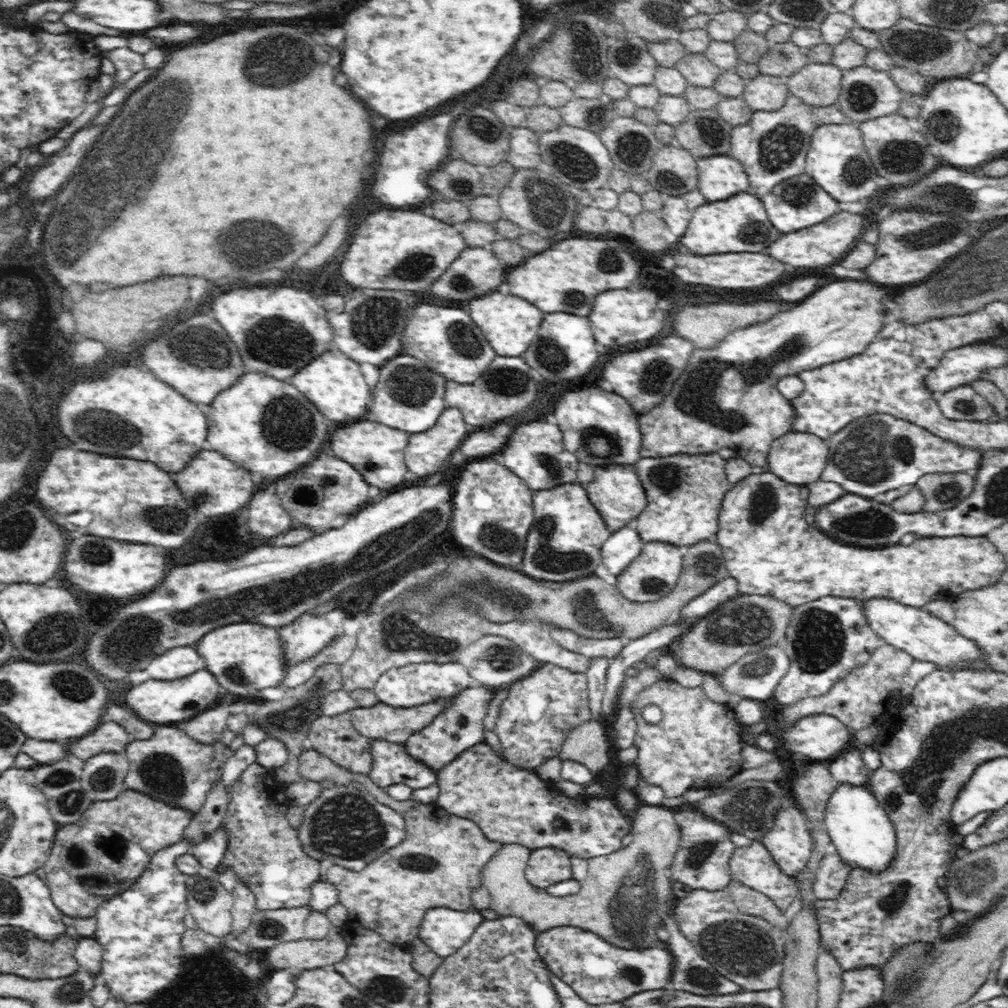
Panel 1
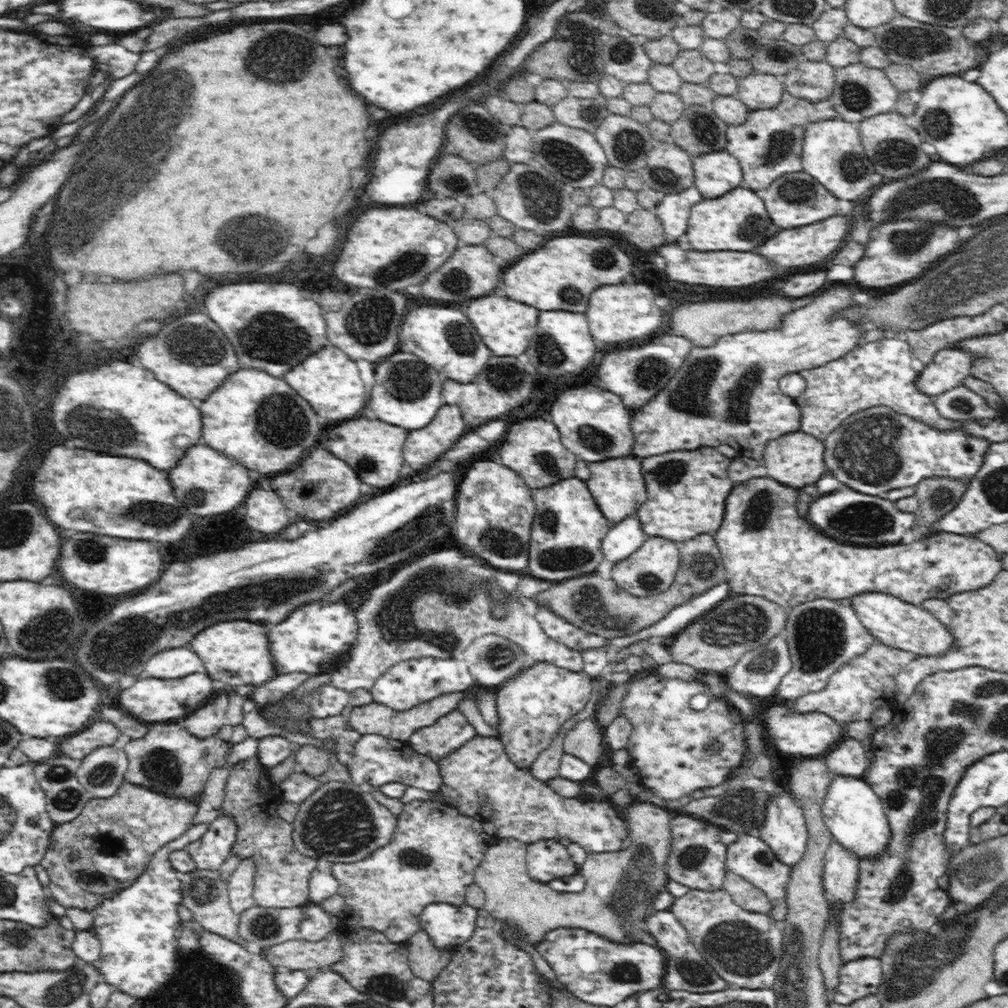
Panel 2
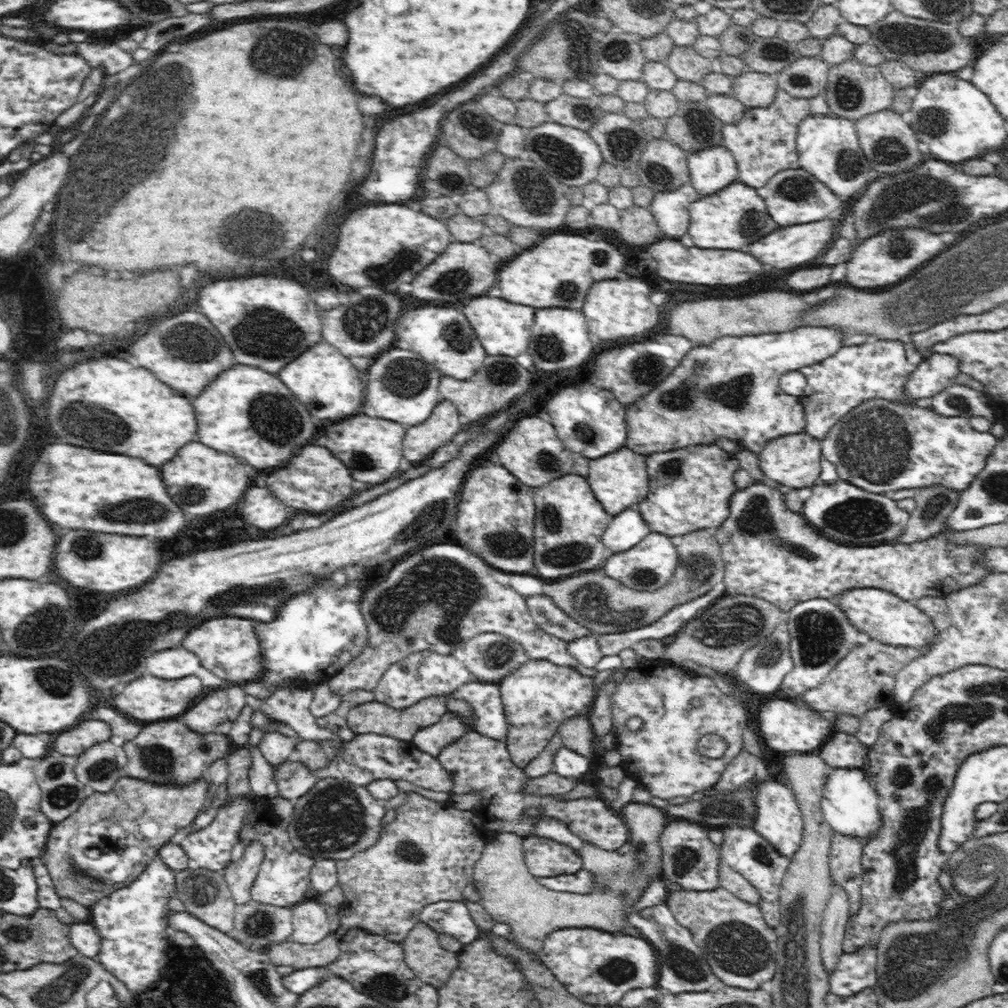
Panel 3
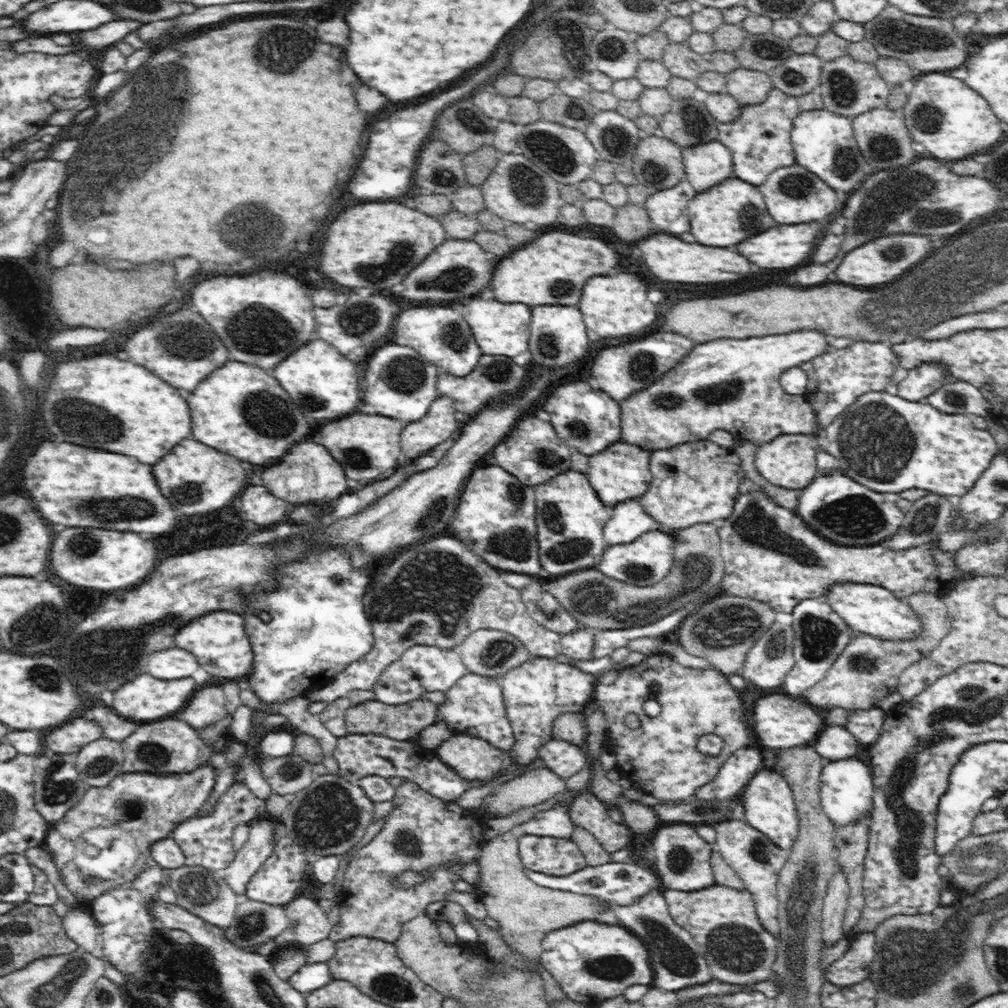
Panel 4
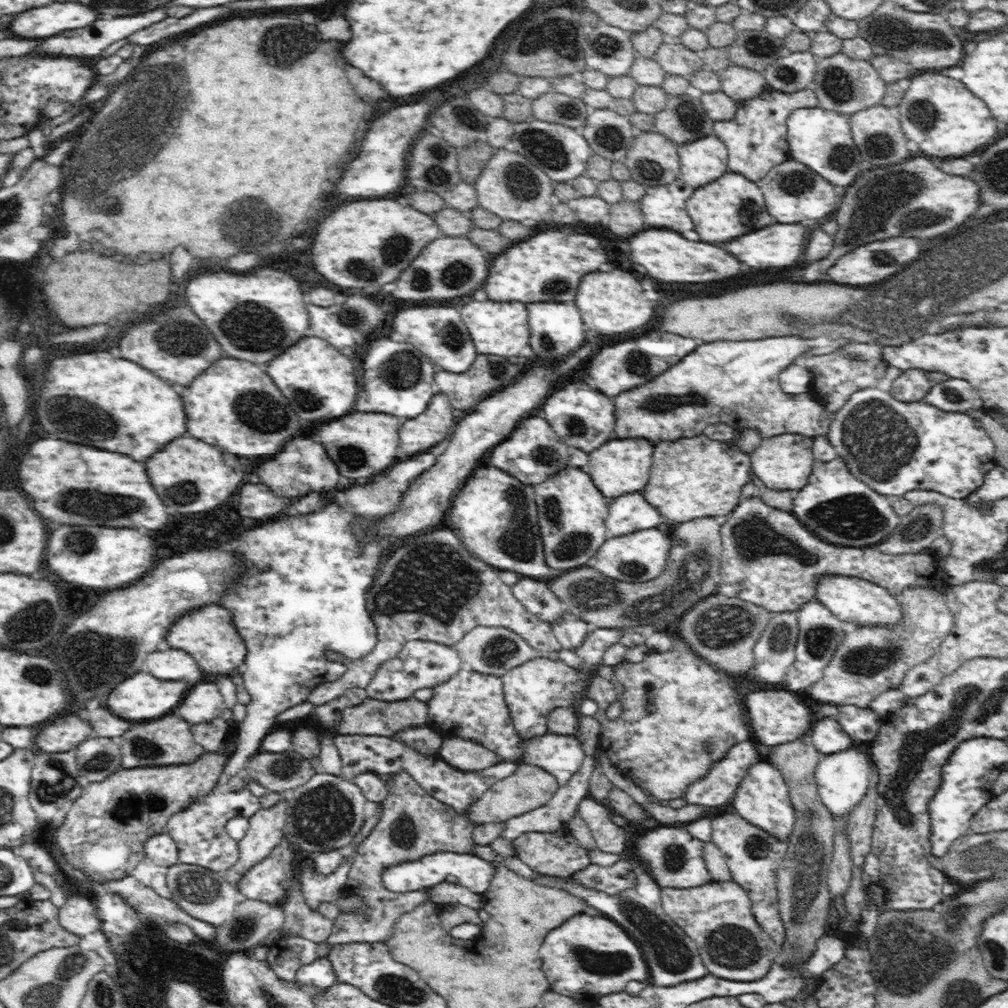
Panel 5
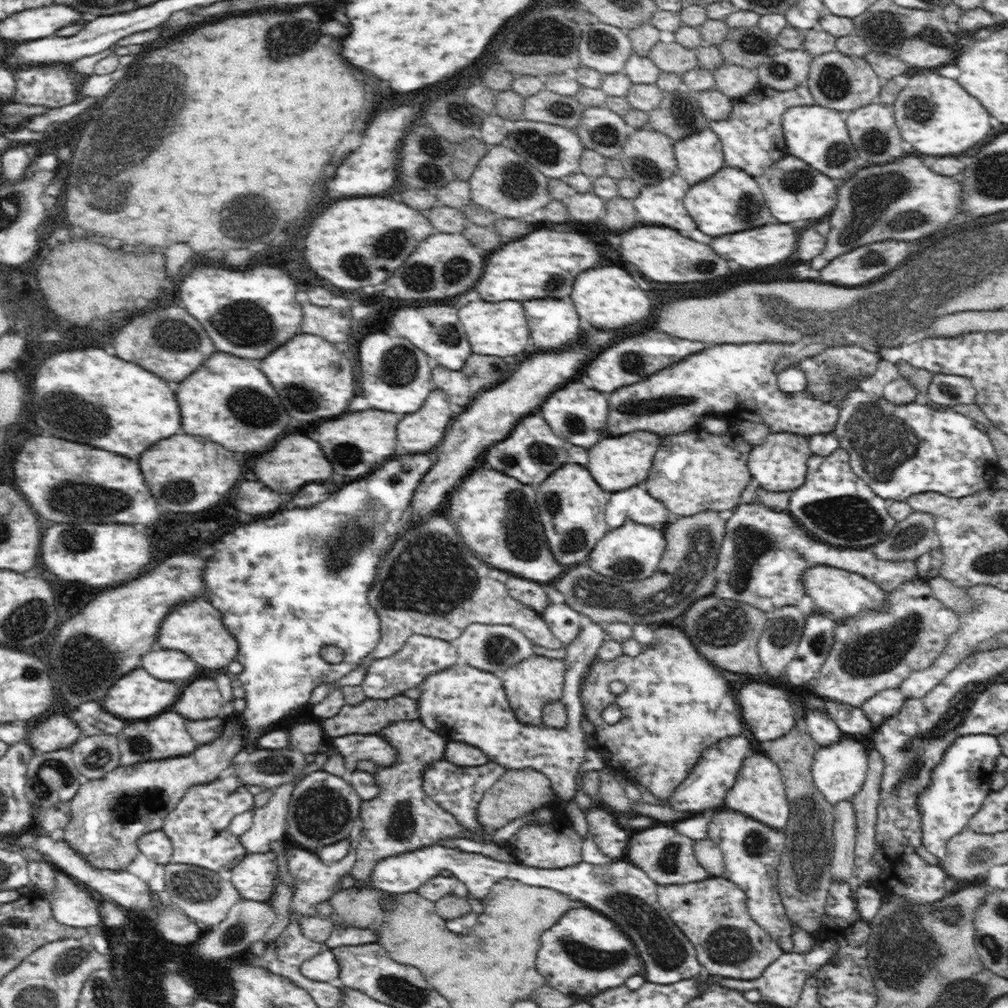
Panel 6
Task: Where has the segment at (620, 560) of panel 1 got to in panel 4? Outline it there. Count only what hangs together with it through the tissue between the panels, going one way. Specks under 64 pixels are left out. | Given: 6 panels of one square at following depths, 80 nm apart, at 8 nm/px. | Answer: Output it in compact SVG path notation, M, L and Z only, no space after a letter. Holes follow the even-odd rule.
M640 499L622 502L611 510L611 518L603 529L608 546L629 544L637 541L642 533L661 528L655 519L647 514L646 510L643 510Z

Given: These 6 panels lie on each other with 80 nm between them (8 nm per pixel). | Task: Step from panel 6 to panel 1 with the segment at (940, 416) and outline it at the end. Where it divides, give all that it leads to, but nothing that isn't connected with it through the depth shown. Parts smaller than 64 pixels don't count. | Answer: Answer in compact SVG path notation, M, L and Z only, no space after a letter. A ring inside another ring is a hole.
M886 413L854 418L828 438L826 444L829 458L820 481L836 482L844 491L866 499L874 499L888 490L913 487L925 474L962 471L976 477L982 459L977 449L966 449L953 441L943 440L919 425Z

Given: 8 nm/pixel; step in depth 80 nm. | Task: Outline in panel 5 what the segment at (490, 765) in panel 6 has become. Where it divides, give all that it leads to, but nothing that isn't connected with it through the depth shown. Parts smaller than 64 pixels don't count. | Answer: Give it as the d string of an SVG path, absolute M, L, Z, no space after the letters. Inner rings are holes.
M333 735L332 740L342 761L342 777L350 780L363 773L392 775L406 771L430 795L450 806L458 814L469 814L469 808L499 780L511 776L519 764L502 761L480 771L460 771L435 755L423 755L416 749L394 741L393 737L374 735Z

